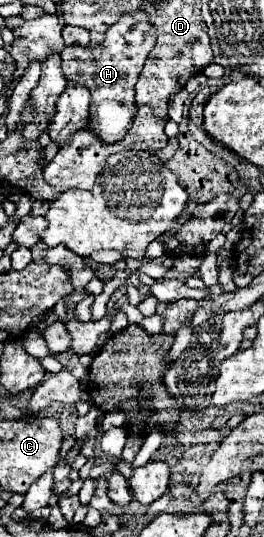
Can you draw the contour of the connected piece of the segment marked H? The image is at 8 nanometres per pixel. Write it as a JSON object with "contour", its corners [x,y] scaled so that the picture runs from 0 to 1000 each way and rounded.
{"contour":[[[458,30],[451,41],[420,45],[398,60],[398,74],[360,86],[254,86],[239,93],[231,130],[254,153],[292,153],[345,171],[337,197],[337,242],[352,242],[383,264],[436,268],[473,257],[511,212],[511,156],[534,138],[534,127],[580,93],[595,71],[580,45],[557,37],[511,37],[504,30]]]}

